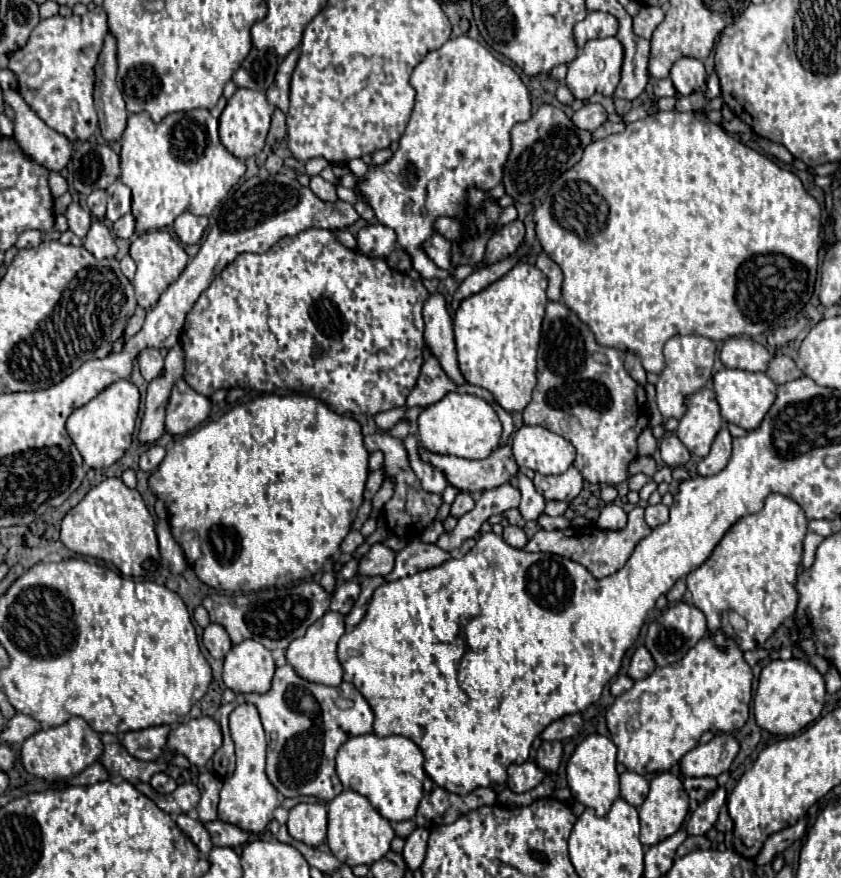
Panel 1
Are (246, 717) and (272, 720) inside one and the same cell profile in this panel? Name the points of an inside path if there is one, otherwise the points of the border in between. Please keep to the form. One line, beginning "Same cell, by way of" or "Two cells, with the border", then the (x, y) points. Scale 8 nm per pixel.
Two cells, with the border (234, 771), (236, 755), (229, 731), (228, 718), (237, 705), (254, 703), (257, 706), (268, 740), (268, 747), (266, 748), (267, 775)

